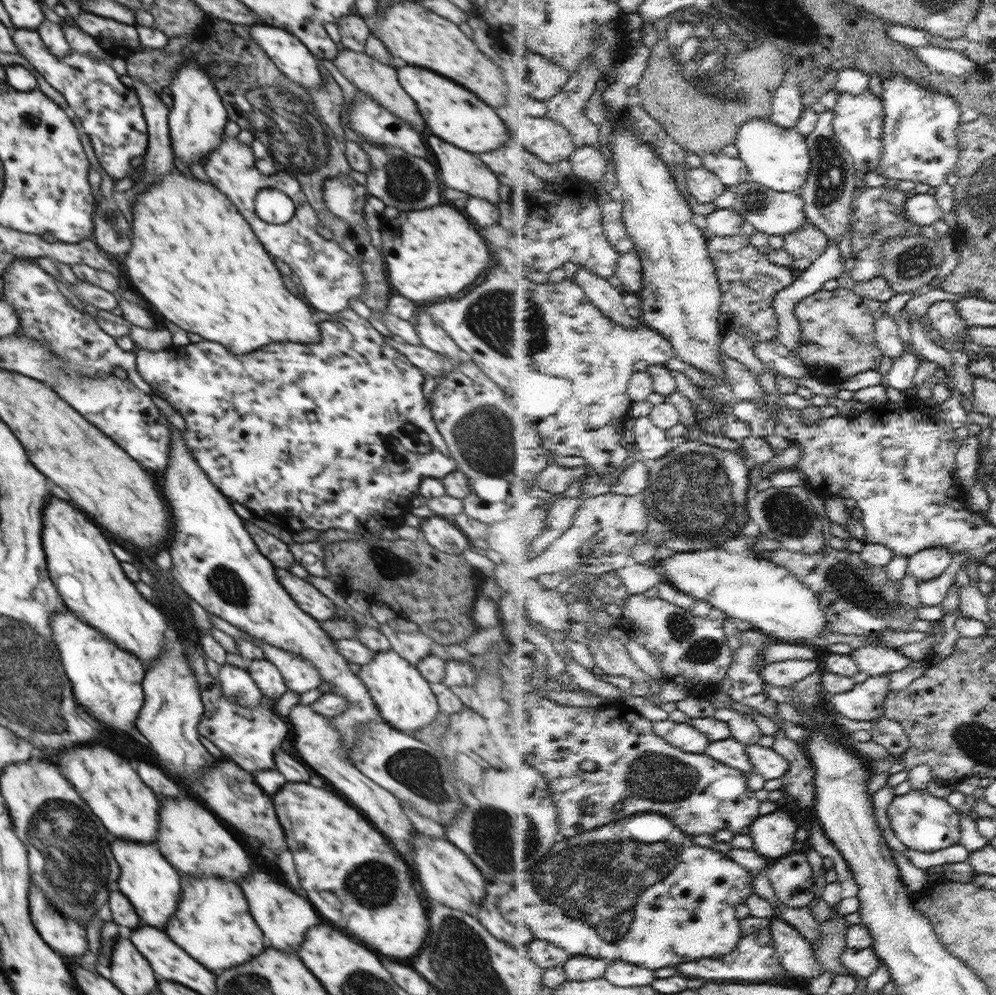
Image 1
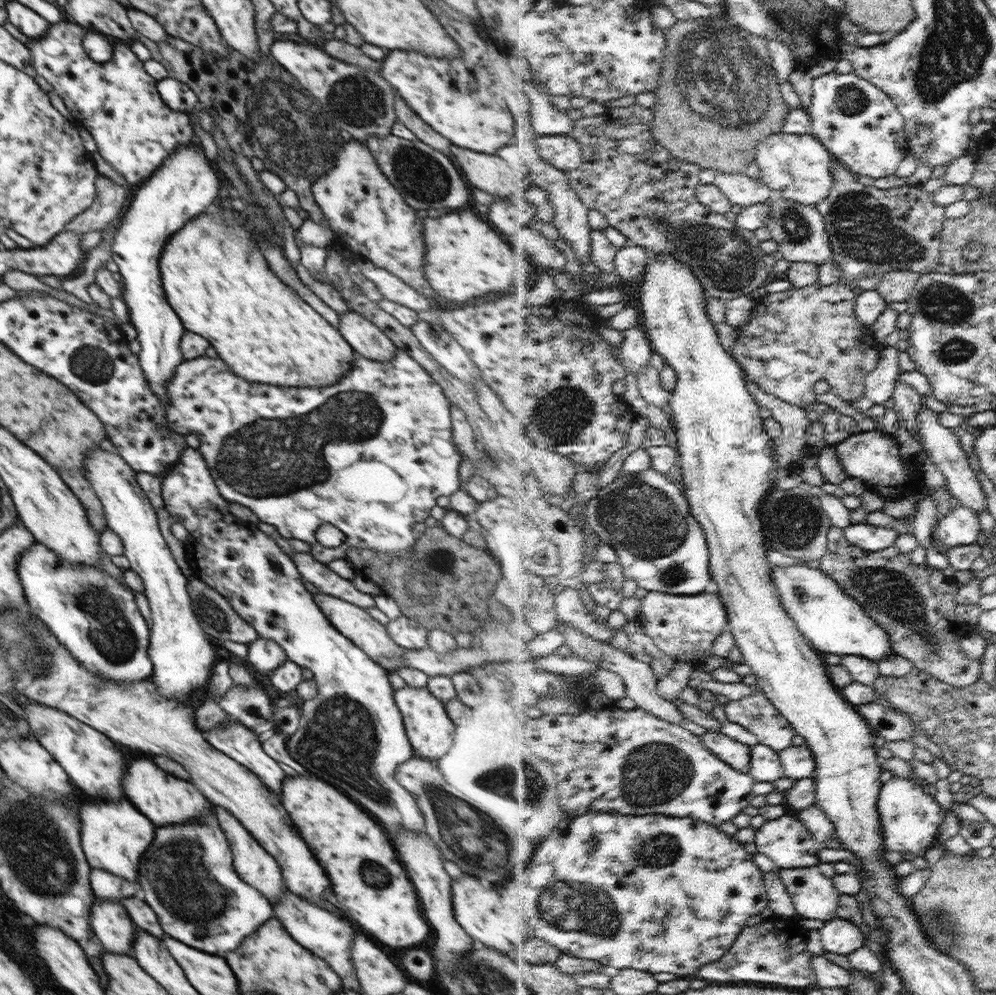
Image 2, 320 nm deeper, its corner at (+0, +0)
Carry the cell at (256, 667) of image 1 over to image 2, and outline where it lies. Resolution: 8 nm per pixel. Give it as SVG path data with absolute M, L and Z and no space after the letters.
M260 636L248 644L246 658L258 672L266 676L270 676L272 670L276 670L278 665L287 660L286 653L280 645Z

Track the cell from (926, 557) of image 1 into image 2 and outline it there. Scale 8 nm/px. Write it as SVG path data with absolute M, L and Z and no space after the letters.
M958 507L943 516L939 527L934 529L933 546L936 548L938 544L944 544L948 549L954 546L971 545L977 542L980 531L977 511L968 507Z

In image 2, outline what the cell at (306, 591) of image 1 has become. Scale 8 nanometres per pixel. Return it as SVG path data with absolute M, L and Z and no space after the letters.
M317 593L313 595L314 602L320 608L320 611L326 615L326 618L332 623L332 626L340 634L349 638L360 650L363 650L370 658L376 659L382 656L387 656L389 660L399 660L405 656L408 650L403 646L398 646L393 638L390 638L385 626L380 622L374 620L372 616L368 615L366 609L362 607L345 602L340 598L329 596L329 594Z

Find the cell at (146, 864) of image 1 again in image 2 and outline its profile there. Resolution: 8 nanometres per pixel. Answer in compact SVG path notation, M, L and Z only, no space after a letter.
M126 798L120 802L88 802L88 804L82 804L78 811L80 812L79 820L82 822L82 848L91 868L102 869L136 883L141 856L147 854L146 850L154 840L155 824L144 814L138 812L139 810Z

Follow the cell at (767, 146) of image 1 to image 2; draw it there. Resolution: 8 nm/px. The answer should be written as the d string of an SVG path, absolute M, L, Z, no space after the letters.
M779 133L760 143L757 164L761 178L776 195L784 196L806 205L822 205L833 193L836 176L833 171L835 156L813 134Z

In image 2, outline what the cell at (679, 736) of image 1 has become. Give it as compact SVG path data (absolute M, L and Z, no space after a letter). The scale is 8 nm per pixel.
M707 731L703 735L707 745L727 763L746 774L753 772L753 747L720 731Z

